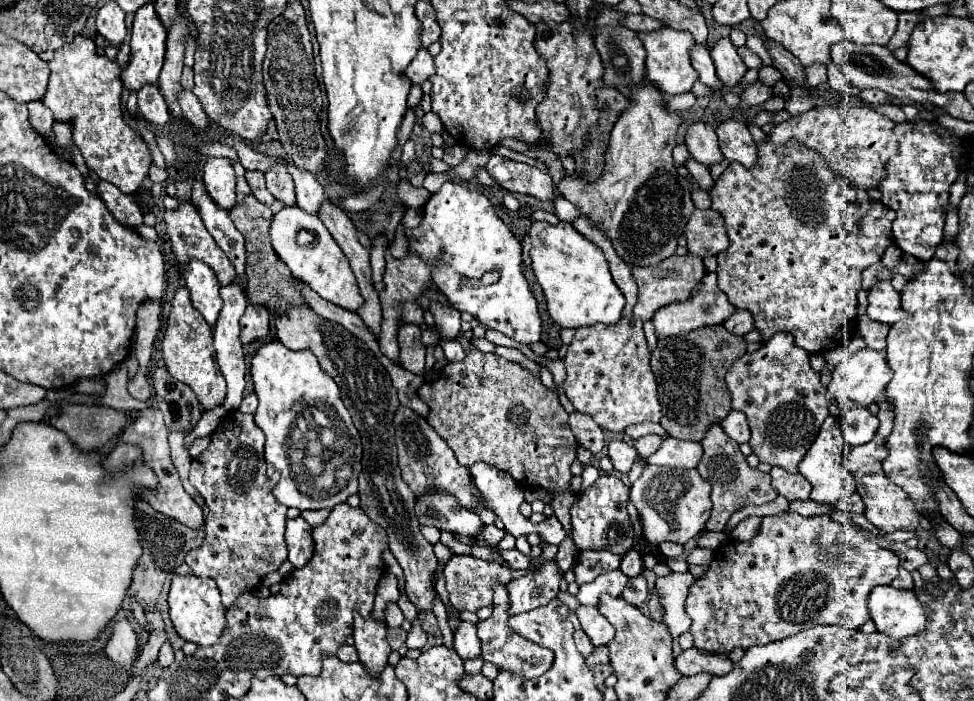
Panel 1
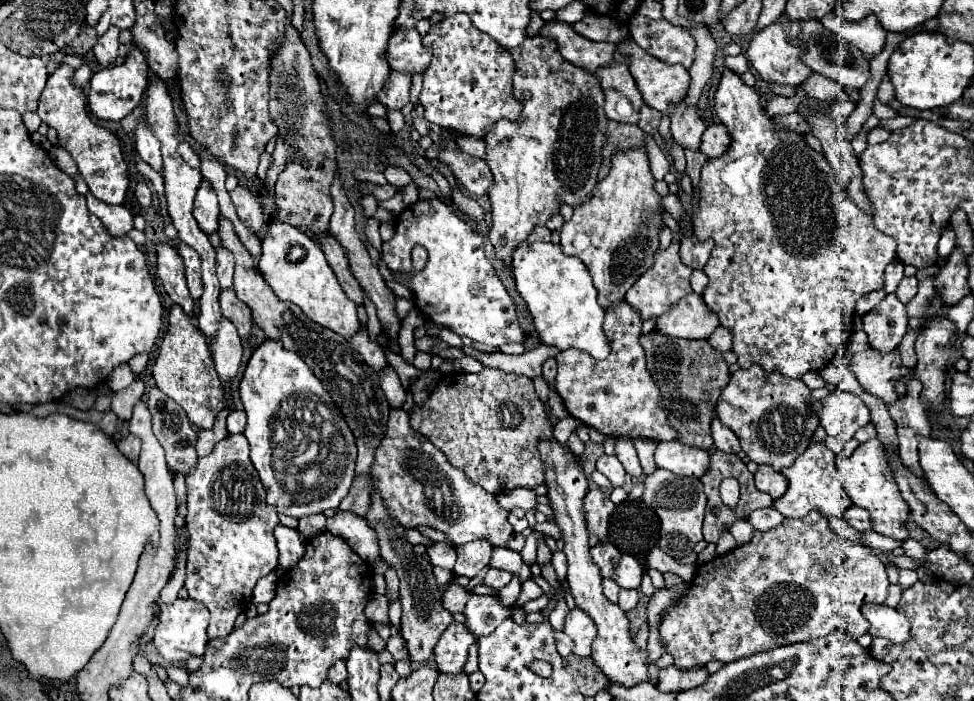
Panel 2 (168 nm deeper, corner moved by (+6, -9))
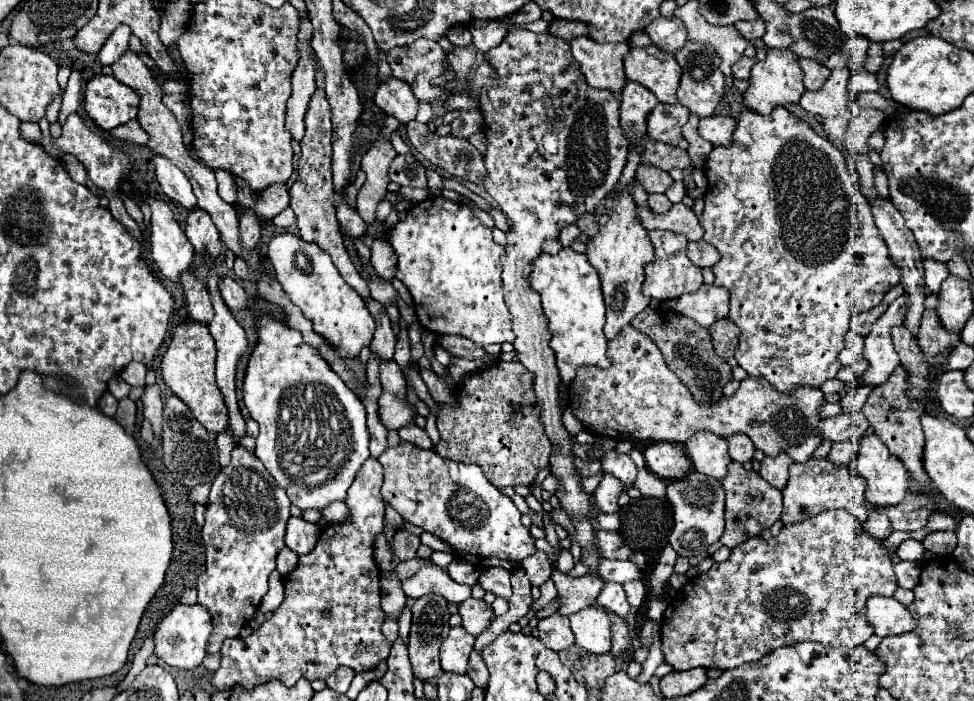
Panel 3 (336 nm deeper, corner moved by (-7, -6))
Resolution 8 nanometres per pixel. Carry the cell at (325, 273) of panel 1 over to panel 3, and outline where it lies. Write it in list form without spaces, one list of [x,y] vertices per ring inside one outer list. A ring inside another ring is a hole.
[[[282,231],[268,245],[268,257],[274,265],[276,279],[280,281],[288,299],[314,323],[314,331],[326,337],[344,355],[358,355],[362,347],[370,345],[374,335],[374,317],[366,309],[362,297],[338,275],[330,255],[316,243],[302,243],[296,233]],[[296,253],[304,253],[310,269],[298,269]]]

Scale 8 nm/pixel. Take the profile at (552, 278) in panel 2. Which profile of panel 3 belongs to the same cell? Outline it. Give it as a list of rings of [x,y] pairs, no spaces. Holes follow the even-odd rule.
[[[570,247],[560,249],[556,255],[542,253],[532,263],[532,273],[528,281],[534,291],[542,297],[542,311],[548,317],[548,329],[552,333],[550,347],[556,353],[556,365],[564,385],[576,375],[576,369],[582,365],[610,367],[606,357],[608,339],[602,331],[606,323],[606,307],[602,295],[602,283],[598,271],[588,263],[584,253],[576,253]]]

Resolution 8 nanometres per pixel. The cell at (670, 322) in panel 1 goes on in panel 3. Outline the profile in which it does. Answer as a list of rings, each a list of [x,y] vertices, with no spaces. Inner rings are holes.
[[[702,285],[696,293],[678,297],[676,311],[708,329],[728,317],[728,291],[716,285]]]

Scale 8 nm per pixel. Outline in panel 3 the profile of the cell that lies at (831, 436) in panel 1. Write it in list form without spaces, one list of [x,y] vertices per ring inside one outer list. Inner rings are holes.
[[[808,459],[806,463],[792,463],[790,465],[790,479],[788,485],[784,487],[784,511],[782,511],[782,521],[784,525],[798,523],[804,517],[812,517],[820,511],[826,509],[838,509],[844,507],[858,519],[858,523],[864,523],[868,513],[866,513],[866,479],[860,479],[860,475],[854,475],[850,467],[834,467],[828,459]]]

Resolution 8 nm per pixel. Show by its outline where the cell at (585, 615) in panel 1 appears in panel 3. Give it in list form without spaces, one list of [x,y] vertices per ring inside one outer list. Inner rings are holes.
[[[586,607],[570,615],[570,627],[576,635],[576,645],[590,653],[608,653],[610,651],[610,621],[608,615],[600,609]]]

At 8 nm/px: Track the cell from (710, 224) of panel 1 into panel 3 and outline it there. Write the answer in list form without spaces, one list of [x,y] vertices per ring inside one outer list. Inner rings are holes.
[[[698,241],[698,243],[688,243],[688,257],[698,267],[712,267],[720,255],[706,241]]]

